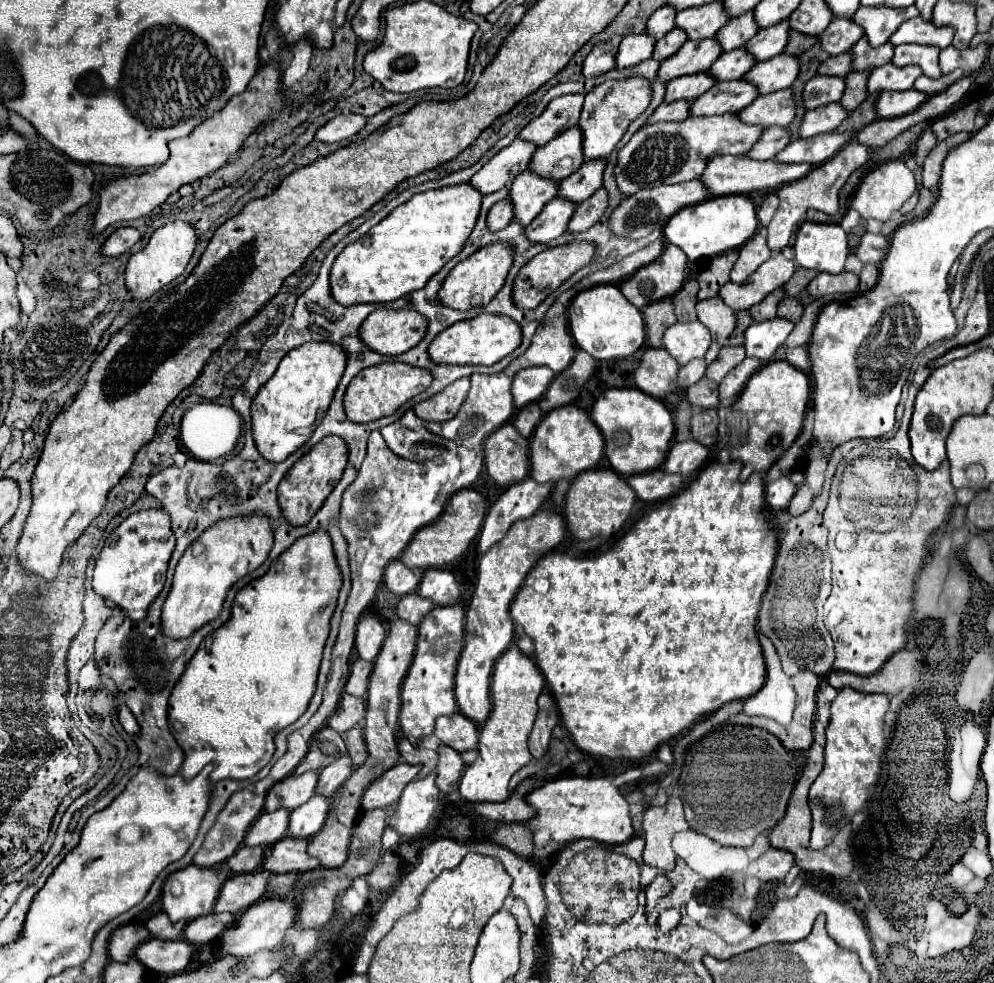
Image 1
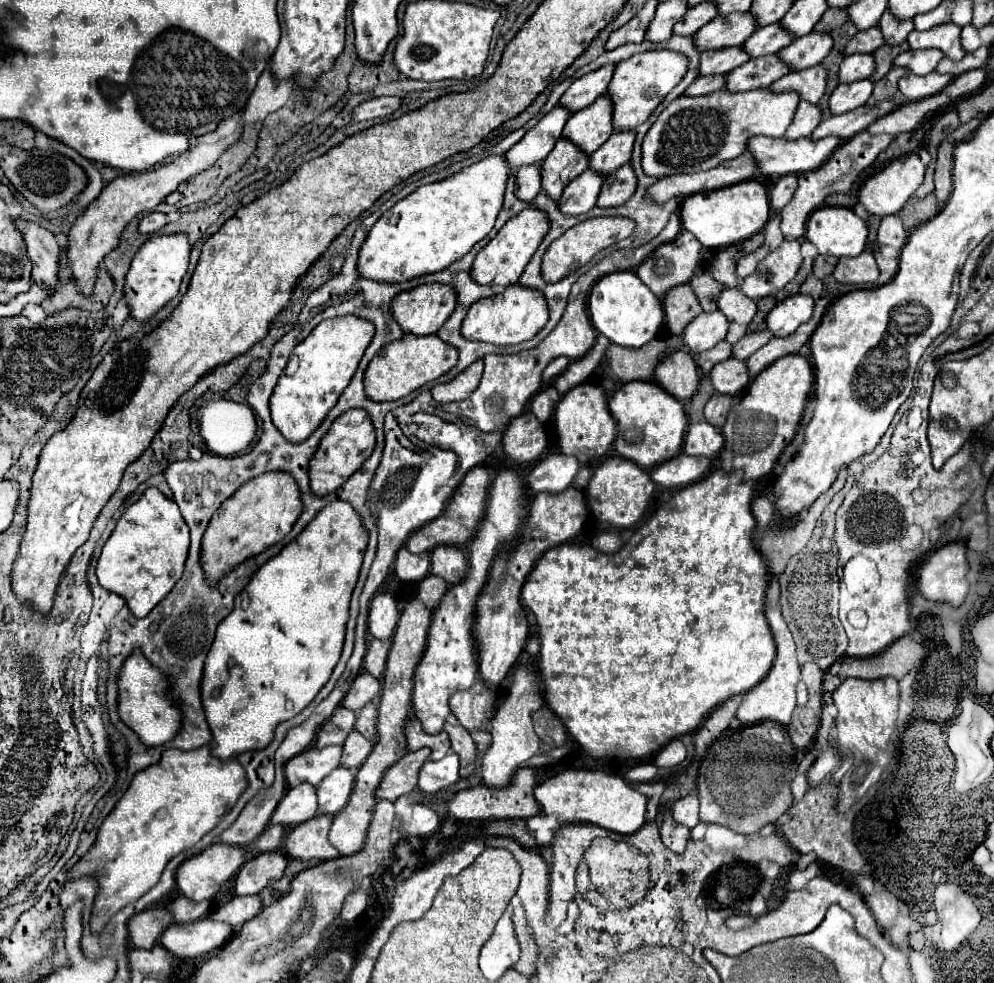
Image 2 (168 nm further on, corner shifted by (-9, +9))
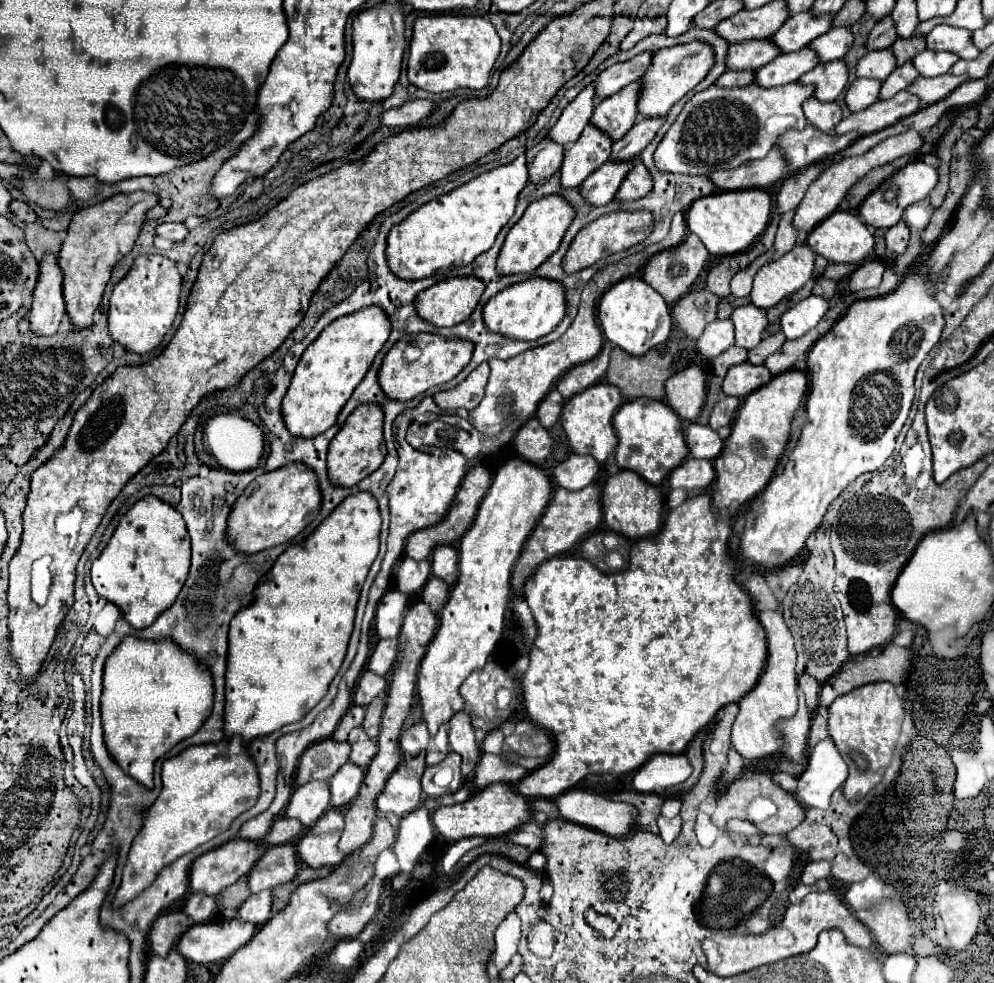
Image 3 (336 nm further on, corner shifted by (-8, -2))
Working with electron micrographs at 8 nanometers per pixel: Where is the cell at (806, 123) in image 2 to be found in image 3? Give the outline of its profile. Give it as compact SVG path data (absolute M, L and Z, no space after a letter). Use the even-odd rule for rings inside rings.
M814 96L804 102L804 114L808 124L822 132L832 132L842 120L842 108L836 102L818 102Z

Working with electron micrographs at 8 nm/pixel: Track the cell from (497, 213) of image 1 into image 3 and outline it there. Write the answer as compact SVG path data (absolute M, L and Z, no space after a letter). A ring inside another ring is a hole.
M544 138L526 152L526 158L528 158L530 182L540 184L560 170L564 158L564 146L554 142L552 138Z

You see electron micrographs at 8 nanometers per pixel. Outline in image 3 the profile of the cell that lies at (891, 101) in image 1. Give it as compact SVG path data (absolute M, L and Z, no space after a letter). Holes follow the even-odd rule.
M944 74L944 76L936 76L936 78L918 76L918 78L914 80L914 84L908 86L908 92L920 96L922 104L928 106L928 104L934 104L934 102L944 100L952 90L956 90L956 88L958 88L960 84L964 84L966 80L968 80L968 74L962 74L962 76Z

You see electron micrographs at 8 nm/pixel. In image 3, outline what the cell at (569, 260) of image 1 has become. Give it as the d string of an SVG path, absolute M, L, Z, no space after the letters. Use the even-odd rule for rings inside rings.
M618 210L618 212L612 212L612 214L604 214L598 220L584 226L576 234L568 254L564 256L564 270L568 270L572 274L572 272L578 272L578 270L584 270L584 268L592 266L594 262L598 262L600 258L604 258L608 254L628 250L630 246L634 246L634 244L642 242L644 238L648 238L652 228L654 228L654 216L648 210L636 210L636 212Z

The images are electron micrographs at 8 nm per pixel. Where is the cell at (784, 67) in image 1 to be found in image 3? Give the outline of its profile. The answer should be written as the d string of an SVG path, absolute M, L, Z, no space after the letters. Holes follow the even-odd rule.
M830 28L824 36L818 36L816 40L810 42L810 48L818 52L820 62L830 62L844 58L848 48L852 46L854 36L850 28Z

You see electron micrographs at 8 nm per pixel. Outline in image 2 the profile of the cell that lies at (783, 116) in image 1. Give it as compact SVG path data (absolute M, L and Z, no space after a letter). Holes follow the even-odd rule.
M817 65L811 69L799 71L799 73L787 73L785 77L777 79L777 83L773 83L769 89L773 93L797 91L803 101L817 103L825 93L825 79L827 79L825 69L821 65Z

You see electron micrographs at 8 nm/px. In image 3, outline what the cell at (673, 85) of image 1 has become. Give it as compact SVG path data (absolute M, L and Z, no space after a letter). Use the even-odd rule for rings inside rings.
M770 38L736 42L728 52L728 70L758 70L772 62L778 54L780 48Z

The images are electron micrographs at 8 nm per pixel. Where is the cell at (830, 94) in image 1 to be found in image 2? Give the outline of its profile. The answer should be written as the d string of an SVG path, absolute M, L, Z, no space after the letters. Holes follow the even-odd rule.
M867 53L849 55L839 67L839 83L853 83L859 79L869 79L873 73L873 57Z

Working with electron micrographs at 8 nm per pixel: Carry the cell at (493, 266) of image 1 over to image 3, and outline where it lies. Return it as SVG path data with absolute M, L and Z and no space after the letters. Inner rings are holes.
M550 194L534 200L524 216L510 228L504 248L500 250L498 270L502 274L532 274L560 246L564 232L572 224L572 218L576 218L576 208L560 194Z

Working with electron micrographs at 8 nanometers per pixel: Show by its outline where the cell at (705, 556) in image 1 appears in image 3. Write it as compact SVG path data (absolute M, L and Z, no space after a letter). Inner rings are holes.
M700 494L690 498L690 502L684 502L682 506L674 508L666 518L664 528L658 534L644 538L632 546L632 560L624 572L604 574L596 566L588 564L584 558L556 556L550 558L548 562L542 562L536 568L536 572L526 580L524 598L534 612L538 624L538 636L530 650L530 668L522 680L524 706L528 718L554 736L556 748L552 758L542 768L532 770L514 786L518 794L522 794L524 798L542 798L542 796L556 798L562 792L574 788L588 774L626 774L638 770L654 754L662 754L662 752L682 754L688 742L696 736L696 732L704 728L722 706L730 702L738 702L752 688L752 682L756 682L760 670L764 668L766 642L764 642L764 628L760 626L760 622L756 622L756 614L752 614L750 596L734 582L734 576L738 572L736 562L726 552L730 534L732 528L728 518L716 514L710 508L708 494Z

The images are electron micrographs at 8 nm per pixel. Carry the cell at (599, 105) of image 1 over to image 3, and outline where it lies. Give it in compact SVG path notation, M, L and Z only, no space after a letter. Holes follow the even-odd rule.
M692 40L688 44L672 46L672 48L662 48L654 54L652 66L644 72L642 82L644 90L640 92L640 114L644 118L648 116L660 116L668 114L668 110L682 98L686 96L698 82L706 78L706 74L712 70L716 62L714 48L708 42L702 40Z

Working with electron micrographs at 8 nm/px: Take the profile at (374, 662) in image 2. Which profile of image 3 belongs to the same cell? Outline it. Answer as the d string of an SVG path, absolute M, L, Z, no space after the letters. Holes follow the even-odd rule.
M384 638L378 642L374 654L368 660L368 670L386 676L394 662L396 662L396 654L398 654L398 640L396 638Z

